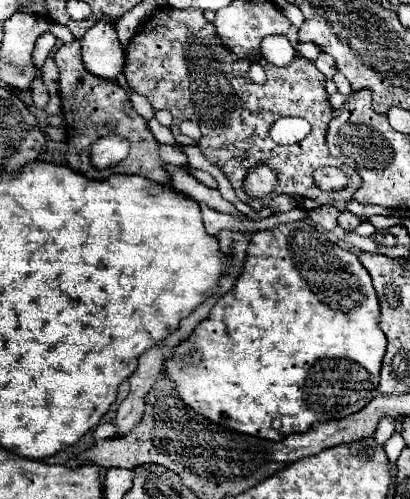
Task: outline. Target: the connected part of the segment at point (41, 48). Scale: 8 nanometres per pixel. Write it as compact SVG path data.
M45 32L43 36L37 38L35 48L33 48L33 64L35 64L37 70L43 68L43 62L45 62L45 58L51 56L55 44L57 44L57 38L51 32Z

